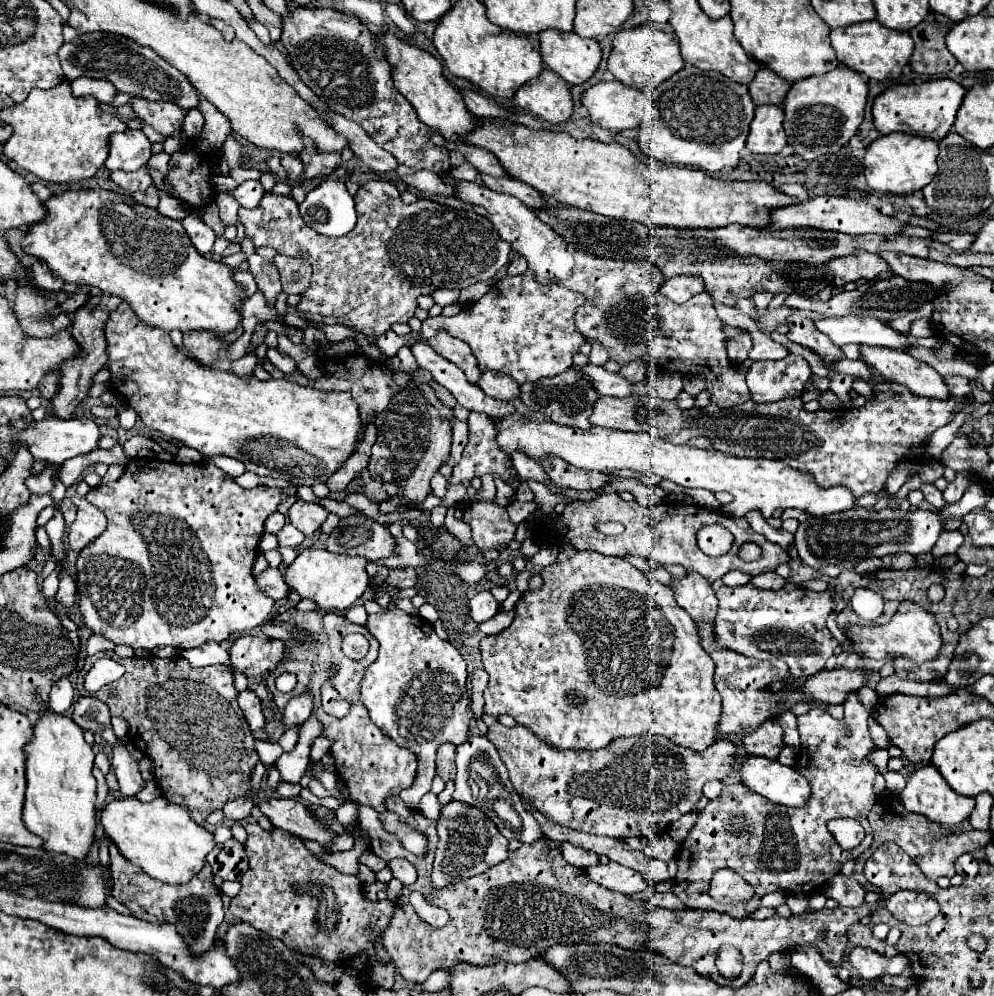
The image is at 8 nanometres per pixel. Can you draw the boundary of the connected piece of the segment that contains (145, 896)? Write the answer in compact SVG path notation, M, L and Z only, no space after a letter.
M110 843L110 873L114 881L114 899L124 903L134 917L152 923L174 923L180 933L188 937L196 953L200 953L200 949L208 949L208 945L216 939L216 929L224 919L224 909L220 891L212 883L214 875L210 865L206 865L196 877L192 877L184 885L168 885L152 879L140 867L132 865L128 859L124 859L124 855L120 855L116 845Z

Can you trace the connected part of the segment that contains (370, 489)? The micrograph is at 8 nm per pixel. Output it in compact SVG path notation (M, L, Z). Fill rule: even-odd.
M364 469L364 471L360 473L360 479L362 479L364 485L366 485L366 493L364 493L366 497L370 497L370 499L376 501L376 503L380 503L380 501L386 499L386 493L382 491L382 483L380 483L380 481L372 481L368 469Z

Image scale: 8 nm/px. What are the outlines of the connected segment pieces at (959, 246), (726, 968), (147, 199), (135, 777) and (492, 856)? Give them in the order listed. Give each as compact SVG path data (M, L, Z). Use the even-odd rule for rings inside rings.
M934 233L932 239L946 243L954 251L964 251L972 243L972 235L960 235L960 233Z
M724 945L724 949L720 949L720 957L718 957L716 965L718 965L718 969L720 969L720 973L724 977L736 977L736 975L740 975L740 969L742 969L740 951Z
M152 185L152 187L148 187L148 191L144 191L144 193L134 193L132 199L138 201L140 205L156 207L156 205L158 205L158 189Z
M114 745L112 767L118 777L122 797L136 797L144 789L144 779L138 769L138 761L126 751L124 745Z
M456 801L446 803L436 829L438 829L440 843L436 849L436 859L434 859L434 869L432 869L434 891L448 887L456 881L480 875L508 857L508 839L504 839L500 831L496 829L496 825L476 807L460 805Z

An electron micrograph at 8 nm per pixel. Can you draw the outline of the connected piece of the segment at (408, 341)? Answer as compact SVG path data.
M386 331L384 335L380 335L374 343L374 347L378 347L386 357L394 357L396 351L404 345L412 345L412 337L418 337L418 333L408 333L404 337L396 335L394 331Z

